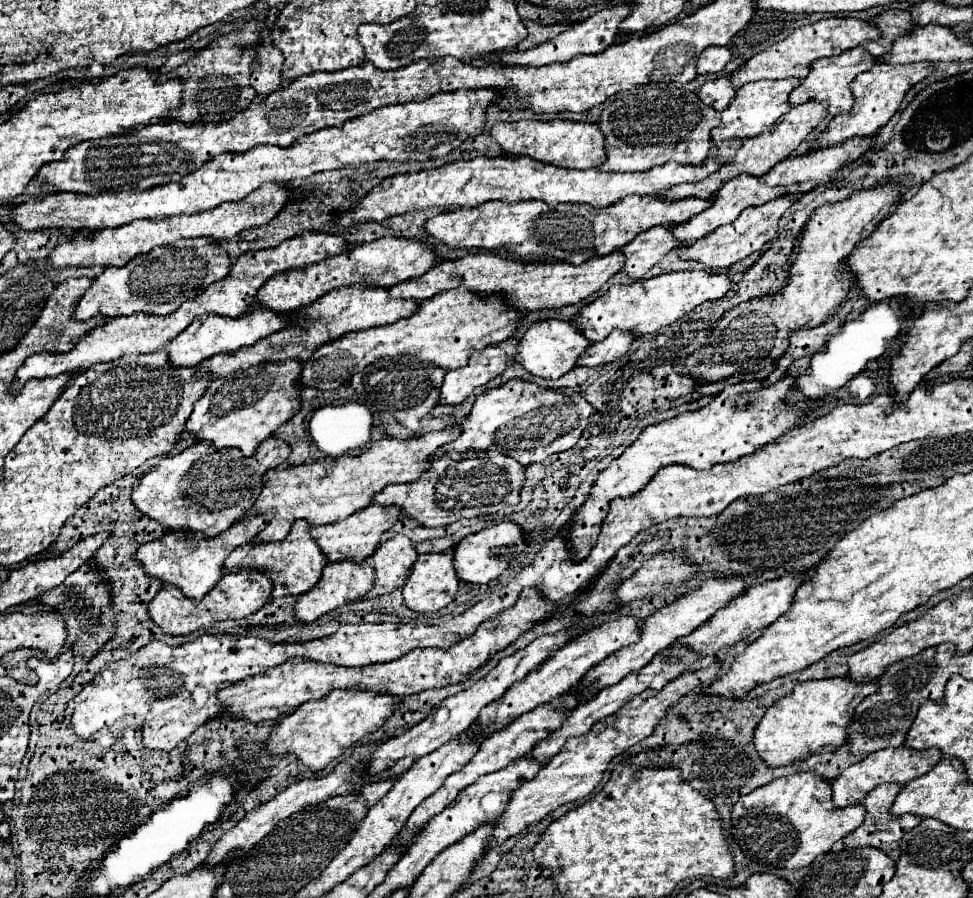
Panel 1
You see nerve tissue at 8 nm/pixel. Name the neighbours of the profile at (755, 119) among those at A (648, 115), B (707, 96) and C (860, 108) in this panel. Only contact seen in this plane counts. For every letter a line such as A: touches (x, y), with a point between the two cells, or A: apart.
A: touches (712, 129)
B: touches (729, 102)
C: apart

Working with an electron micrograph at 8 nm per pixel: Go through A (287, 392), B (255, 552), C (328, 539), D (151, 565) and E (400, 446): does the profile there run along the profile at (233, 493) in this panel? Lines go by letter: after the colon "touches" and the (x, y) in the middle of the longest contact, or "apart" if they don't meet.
A: touches (225, 447)
B: apart
C: apart
D: touches (202, 534)
E: touches (262, 485)

